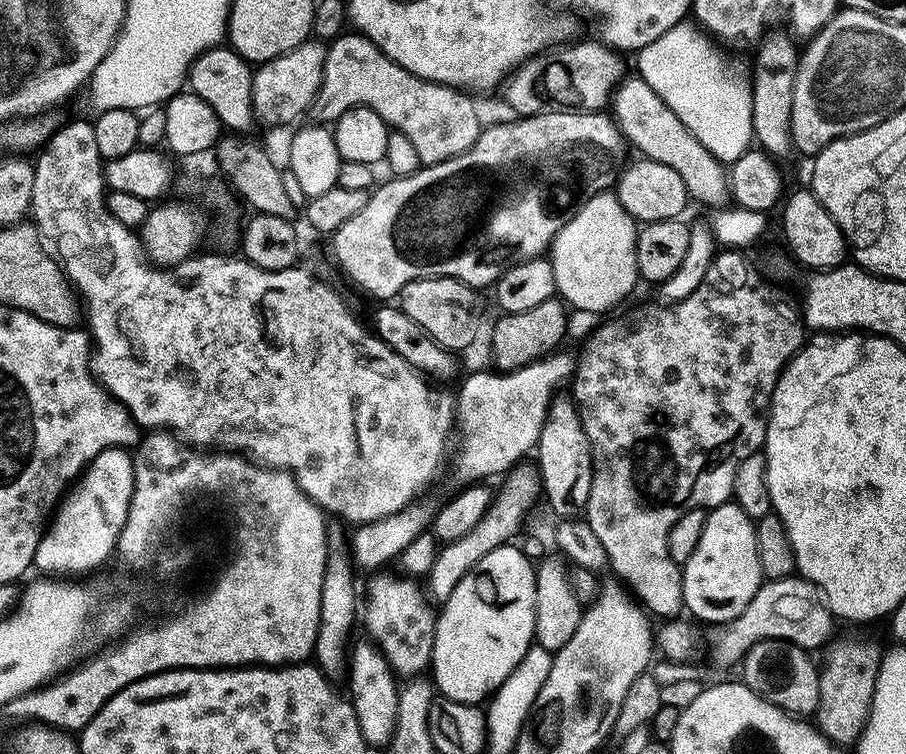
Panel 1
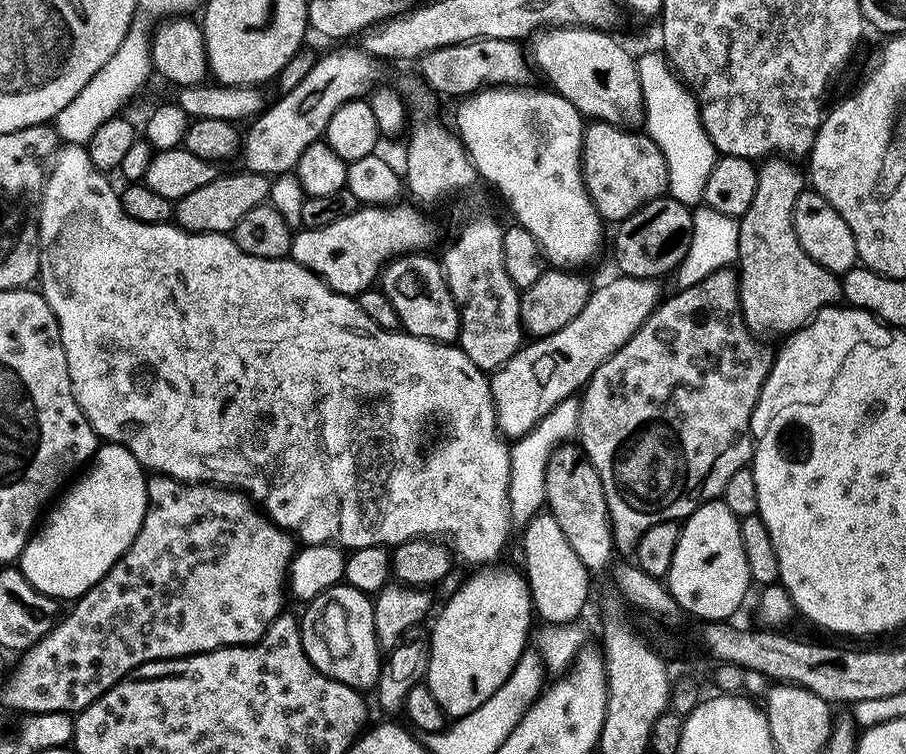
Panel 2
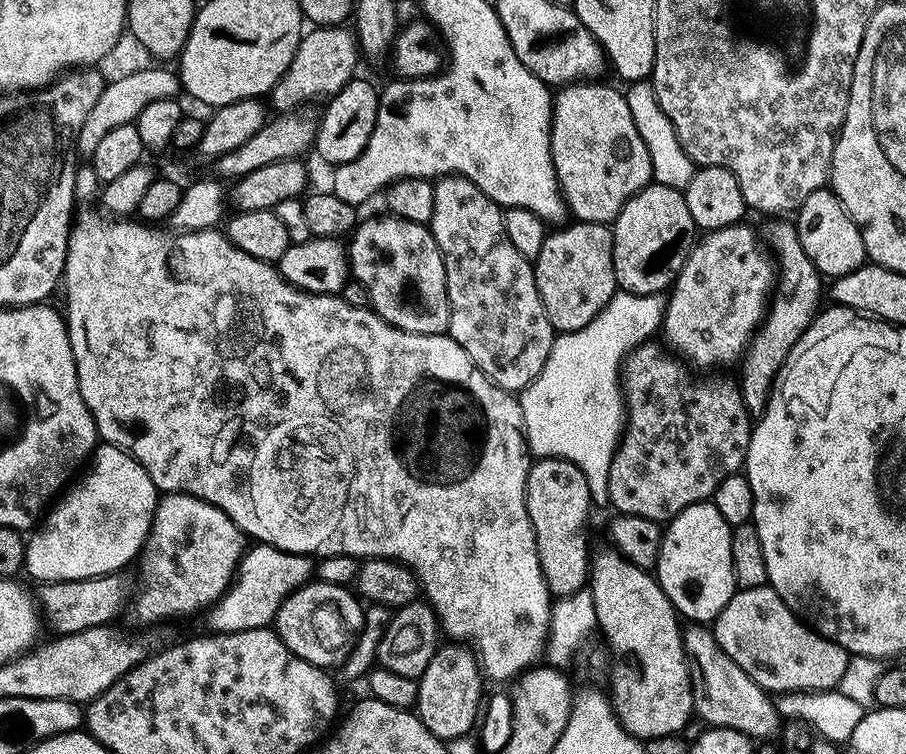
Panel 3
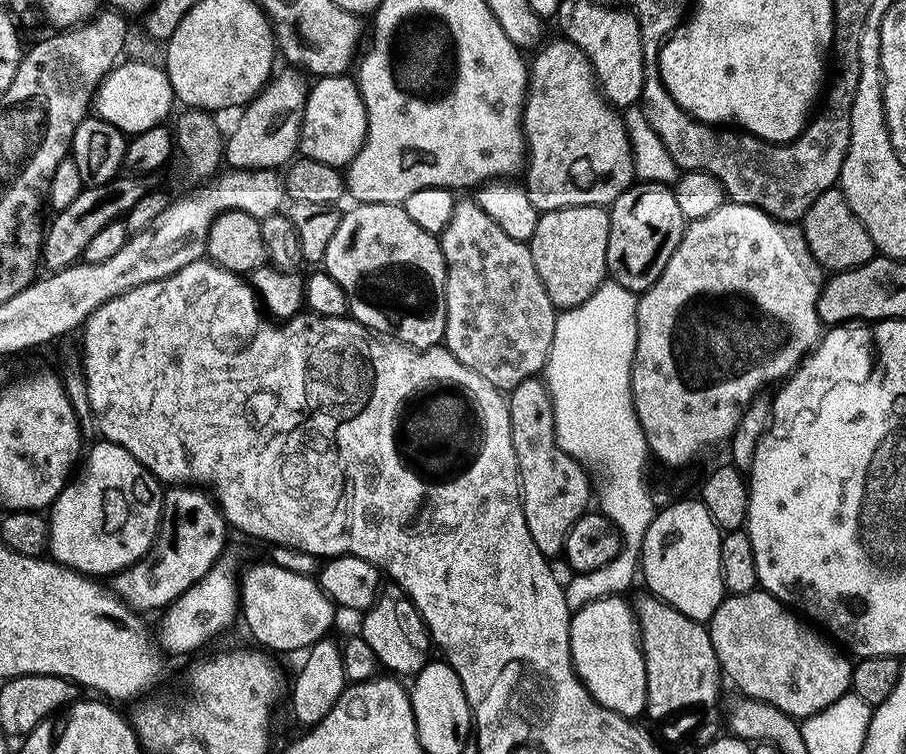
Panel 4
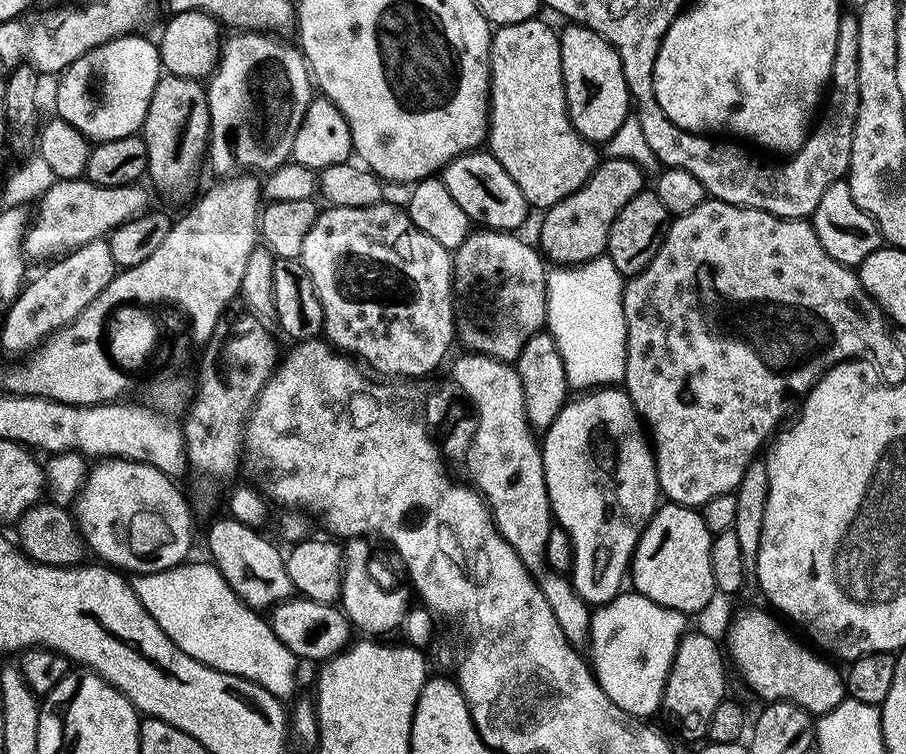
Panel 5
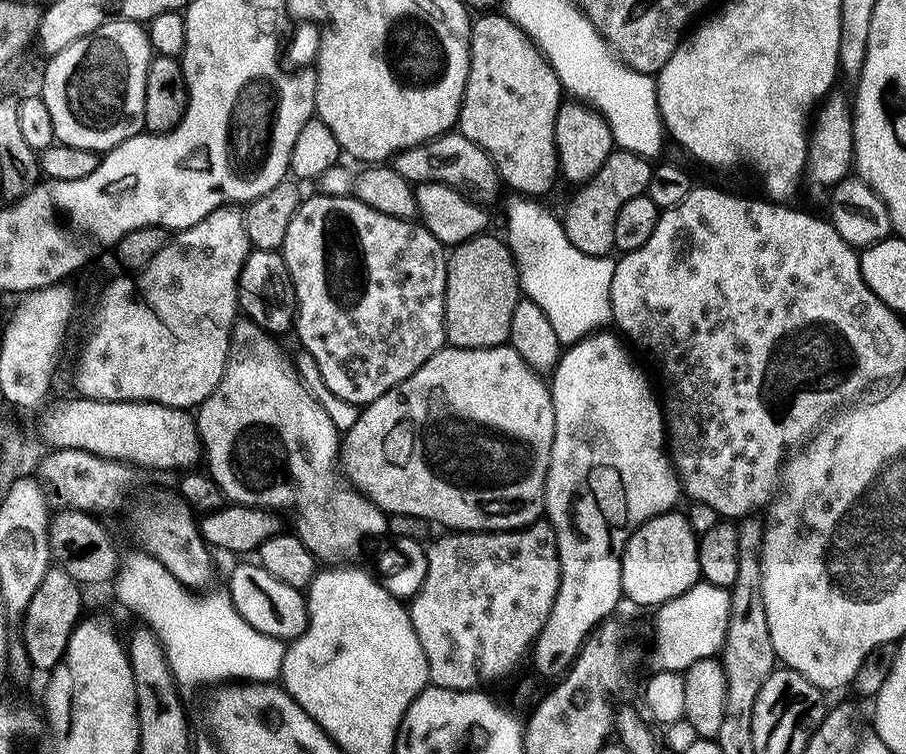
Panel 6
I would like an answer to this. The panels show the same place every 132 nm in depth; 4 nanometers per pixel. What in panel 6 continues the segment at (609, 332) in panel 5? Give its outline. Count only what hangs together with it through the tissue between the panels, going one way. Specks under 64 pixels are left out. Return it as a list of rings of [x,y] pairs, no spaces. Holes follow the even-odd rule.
[[[523,194],[517,195],[516,200],[508,204],[508,236],[506,243],[511,248],[520,273],[520,287],[527,299],[537,303],[545,311],[551,326],[560,339],[561,345],[571,346],[595,333],[605,323],[612,319],[610,306],[610,282],[614,278],[616,260],[608,256],[591,256],[582,254],[570,238],[566,238],[566,230],[561,217],[556,216],[548,208],[543,208],[541,201],[529,198]]]

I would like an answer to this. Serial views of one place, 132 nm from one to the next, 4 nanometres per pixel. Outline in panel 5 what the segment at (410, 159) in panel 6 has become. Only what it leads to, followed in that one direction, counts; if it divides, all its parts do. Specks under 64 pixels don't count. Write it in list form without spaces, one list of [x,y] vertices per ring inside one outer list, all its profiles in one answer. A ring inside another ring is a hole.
[[[487,150],[464,152],[454,157],[442,170],[446,190],[454,197],[454,202],[466,210],[469,221],[481,228],[492,228],[495,232],[515,233],[528,220],[530,205],[528,199],[518,190],[514,178],[502,170],[502,162]]]

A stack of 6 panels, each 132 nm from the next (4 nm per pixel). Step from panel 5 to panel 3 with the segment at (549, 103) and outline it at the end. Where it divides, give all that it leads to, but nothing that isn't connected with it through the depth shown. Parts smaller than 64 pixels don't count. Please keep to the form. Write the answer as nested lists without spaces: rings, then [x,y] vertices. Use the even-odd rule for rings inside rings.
[[[577,82],[565,84],[555,93],[552,102],[552,161],[560,194],[569,213],[576,220],[611,225],[622,206],[634,198],[648,184],[653,183],[650,150],[634,126],[628,97],[623,91],[604,82]]]

